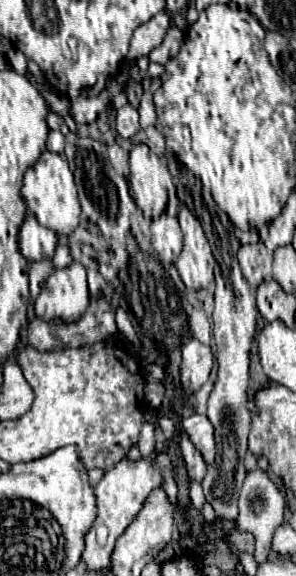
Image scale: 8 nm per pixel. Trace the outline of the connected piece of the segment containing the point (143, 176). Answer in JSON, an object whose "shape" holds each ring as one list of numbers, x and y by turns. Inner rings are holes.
{"shape":[[136,144,132,150,130,150,130,176,128,176,128,182,132,186,132,196,134,196,134,202,136,206,142,210,146,219,151,220,150,231,152,236,152,222,158,220,160,214,178,215,179,200,176,195,176,184,178,179,173,177,166,165,160,160,146,144]]}

